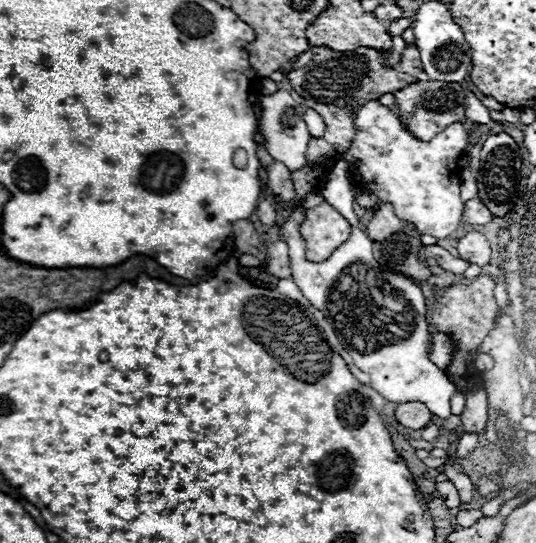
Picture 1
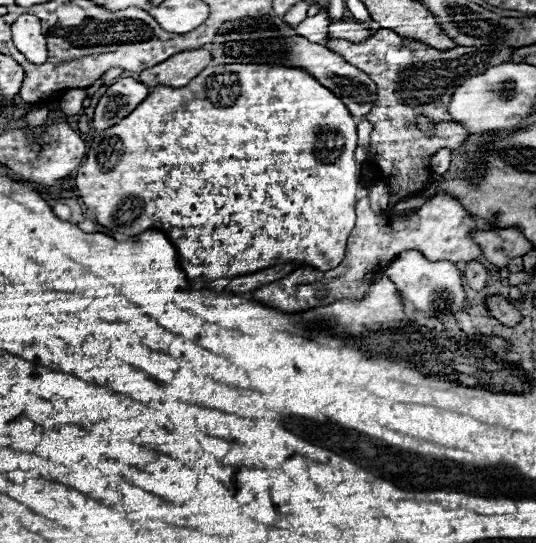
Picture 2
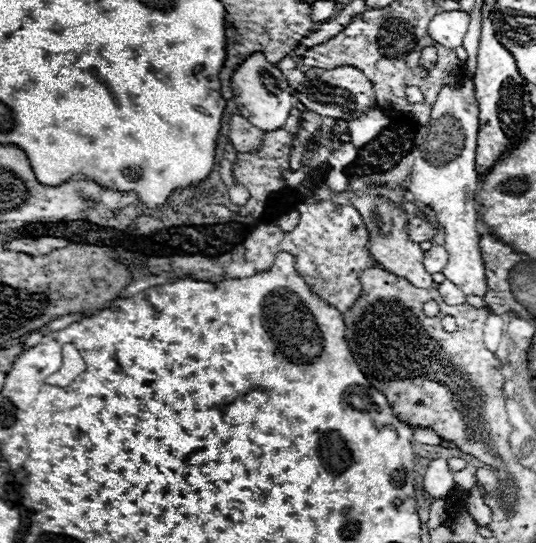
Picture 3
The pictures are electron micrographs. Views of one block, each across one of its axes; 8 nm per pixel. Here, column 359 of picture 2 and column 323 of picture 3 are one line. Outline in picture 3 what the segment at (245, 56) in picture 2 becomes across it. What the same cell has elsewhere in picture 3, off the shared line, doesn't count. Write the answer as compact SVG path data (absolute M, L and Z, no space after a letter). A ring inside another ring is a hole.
M338 66L334 70L322 70L322 68L310 68L304 74L302 84L298 86L298 100L312 112L320 116L340 118L340 120L352 120L362 110L376 106L376 94L372 82L362 74L362 70L356 70L354 66Z

